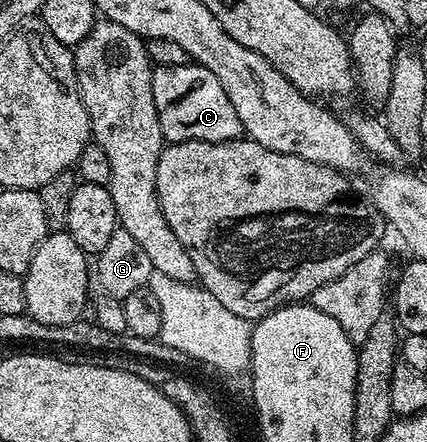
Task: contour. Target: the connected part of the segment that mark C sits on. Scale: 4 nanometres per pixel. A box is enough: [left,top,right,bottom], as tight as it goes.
[152,66,244,143]

